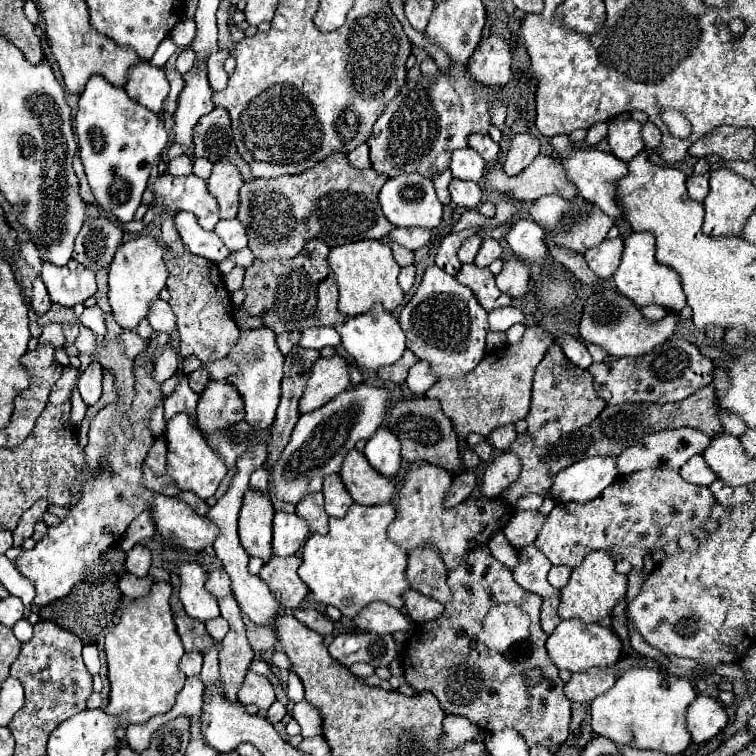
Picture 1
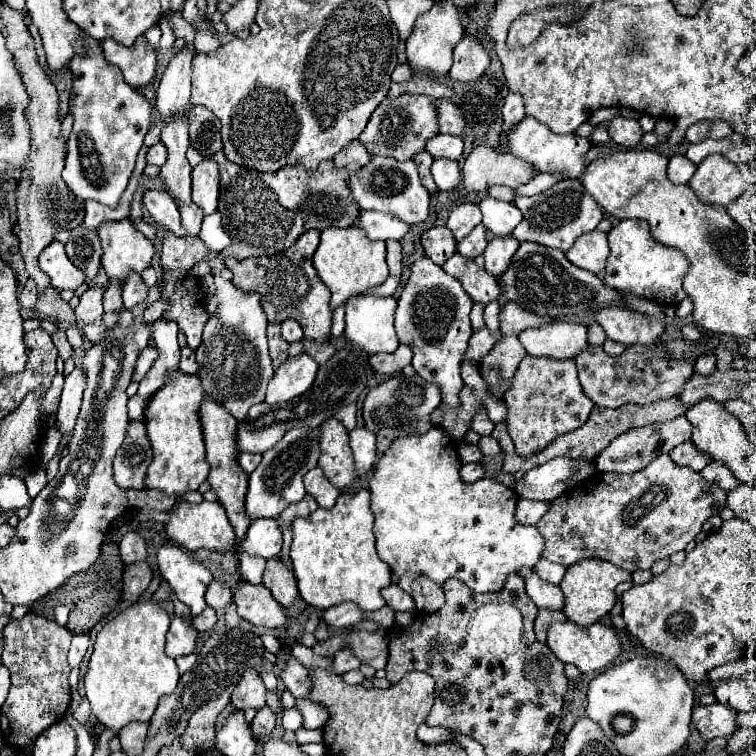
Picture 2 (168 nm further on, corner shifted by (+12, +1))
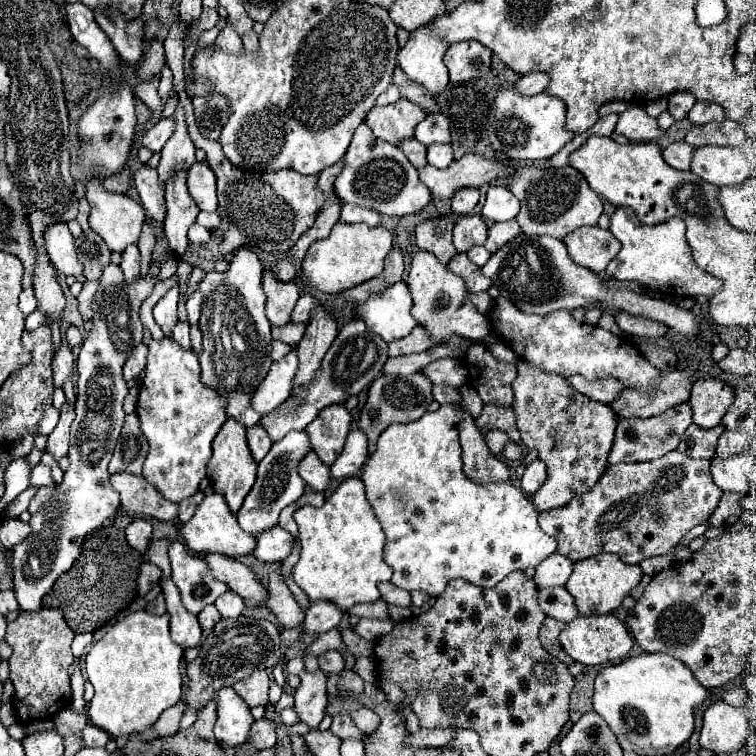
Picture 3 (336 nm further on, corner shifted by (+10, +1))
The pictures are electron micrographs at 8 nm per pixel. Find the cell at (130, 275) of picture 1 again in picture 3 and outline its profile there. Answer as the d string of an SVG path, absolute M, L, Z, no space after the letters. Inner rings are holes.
M92 176L86 180L86 200L90 202L90 228L94 228L94 232L98 232L106 240L112 252L122 252L128 244L138 242L146 214L134 198L120 192L108 192L104 186L104 178Z

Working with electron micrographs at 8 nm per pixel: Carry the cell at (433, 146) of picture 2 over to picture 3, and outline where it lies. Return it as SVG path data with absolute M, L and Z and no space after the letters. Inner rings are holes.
M442 112L428 114L414 128L414 138L420 140L424 146L426 144L444 144L444 142L450 142L450 120Z

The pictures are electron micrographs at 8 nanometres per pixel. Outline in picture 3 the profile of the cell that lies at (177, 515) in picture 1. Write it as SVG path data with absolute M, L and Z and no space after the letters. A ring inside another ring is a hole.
M208 494L202 504L196 508L196 514L192 516L192 520L188 520L182 526L182 534L184 540L188 544L190 550L194 552L220 552L226 556L246 556L252 554L256 548L256 536L250 536L248 532L242 532L242 528L238 528L236 516L230 512L224 496L220 494Z

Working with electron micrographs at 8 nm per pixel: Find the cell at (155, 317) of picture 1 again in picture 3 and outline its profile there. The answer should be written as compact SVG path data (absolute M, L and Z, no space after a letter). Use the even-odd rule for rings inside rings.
M130 244L124 252L122 252L122 262L120 268L124 270L126 282L134 282L140 276L140 252L136 244Z

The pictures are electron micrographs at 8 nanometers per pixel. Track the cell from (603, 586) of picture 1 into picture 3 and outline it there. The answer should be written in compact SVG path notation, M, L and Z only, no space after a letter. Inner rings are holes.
M600 552L598 556L592 556L588 560L574 562L574 572L566 582L566 590L576 598L580 614L584 616L610 614L622 604L624 598L630 596L630 592L638 586L640 580L642 580L642 568L638 564L626 564L616 554Z

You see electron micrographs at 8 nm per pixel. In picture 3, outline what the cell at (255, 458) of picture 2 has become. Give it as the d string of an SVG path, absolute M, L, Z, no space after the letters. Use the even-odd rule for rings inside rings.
M256 424L256 426L246 428L246 438L248 438L248 446L250 446L250 452L252 452L254 460L260 462L268 454L268 450L272 446L272 440L270 440L268 432L262 426Z

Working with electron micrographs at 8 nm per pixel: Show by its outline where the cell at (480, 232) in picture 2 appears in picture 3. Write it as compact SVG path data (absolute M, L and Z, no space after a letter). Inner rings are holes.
M462 216L454 224L454 246L458 252L468 252L472 246L480 246L486 240L486 222L480 216Z

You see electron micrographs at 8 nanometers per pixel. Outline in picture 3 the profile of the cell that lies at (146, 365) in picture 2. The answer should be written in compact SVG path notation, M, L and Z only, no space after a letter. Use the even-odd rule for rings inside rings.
M138 344L124 364L124 380L136 378L146 366L146 344Z

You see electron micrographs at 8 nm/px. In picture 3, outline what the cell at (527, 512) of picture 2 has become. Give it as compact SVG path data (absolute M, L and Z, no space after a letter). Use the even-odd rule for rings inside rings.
M524 360L518 362L518 378L512 388L516 394L514 414L522 442L529 451L538 452L548 472L546 482L532 496L532 504L536 504L540 512L566 506L572 498L588 492L608 468L608 452L618 418L606 404L576 392L566 378L542 372Z

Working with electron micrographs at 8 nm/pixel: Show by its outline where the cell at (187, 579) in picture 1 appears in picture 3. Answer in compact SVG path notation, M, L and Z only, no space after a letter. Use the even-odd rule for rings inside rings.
M172 542L168 554L172 562L174 584L178 586L182 604L188 608L188 612L200 614L204 606L214 604L216 598L228 590L224 582L214 580L204 560L190 554L182 542Z

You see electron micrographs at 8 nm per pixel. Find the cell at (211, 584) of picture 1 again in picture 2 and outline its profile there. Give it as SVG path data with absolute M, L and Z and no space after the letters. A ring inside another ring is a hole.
M212 580L206 590L206 604L212 606L214 610L220 610L220 608L228 606L230 602L232 602L232 590L224 582Z

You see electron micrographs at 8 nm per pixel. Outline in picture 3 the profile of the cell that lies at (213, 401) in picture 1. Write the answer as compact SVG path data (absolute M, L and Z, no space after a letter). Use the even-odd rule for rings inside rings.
M230 416L226 420L226 424L220 428L220 432L216 434L212 450L214 450L214 454L212 454L210 464L206 468L210 484L212 484L214 492L218 492L218 494L222 494L226 498L230 510L236 514L238 508L242 506L242 500L246 498L246 494L250 492L250 488L252 488L252 484L256 480L256 468L258 468L258 464L250 456L250 450L248 450L248 444L246 444L246 428L244 428L244 424L236 422Z

